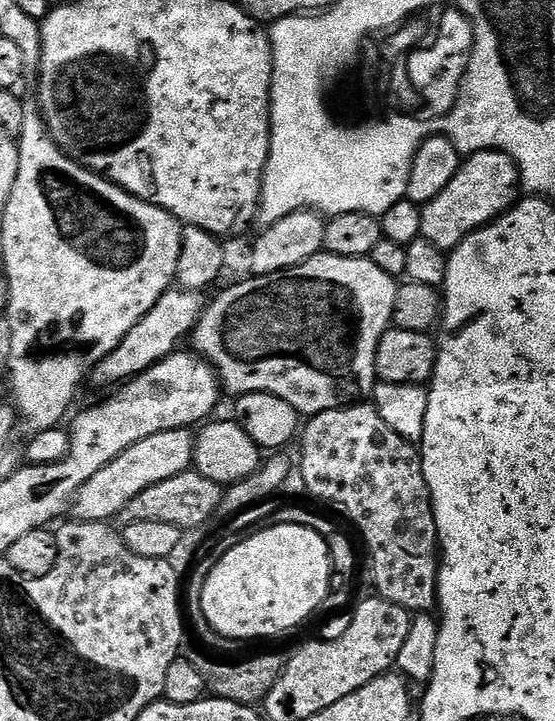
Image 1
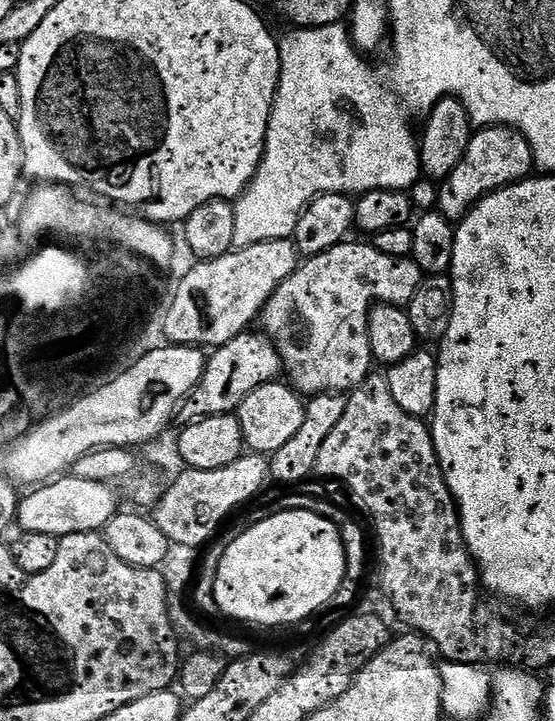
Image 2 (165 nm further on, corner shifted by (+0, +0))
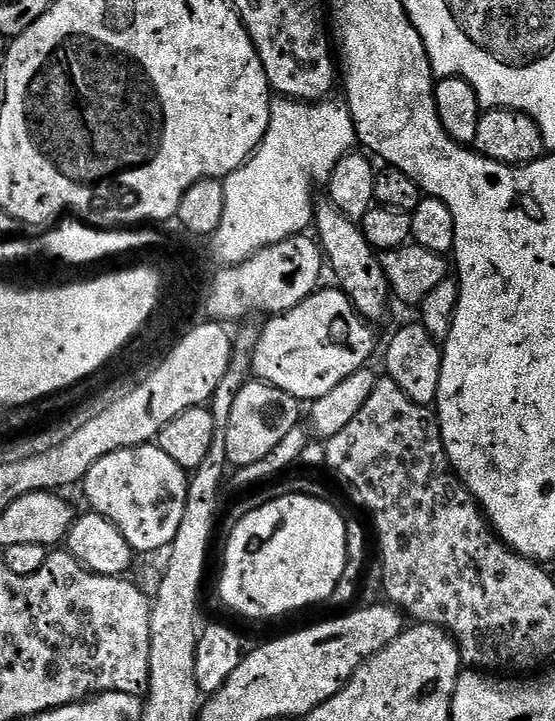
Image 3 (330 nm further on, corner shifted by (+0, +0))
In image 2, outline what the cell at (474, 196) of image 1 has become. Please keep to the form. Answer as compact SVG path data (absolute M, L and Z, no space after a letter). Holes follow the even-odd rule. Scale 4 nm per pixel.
M503 126L481 128L473 131L472 141L462 162L458 162L458 166L448 175L448 179L439 185L436 208L448 220L459 222L479 200L508 184L517 184L519 180L529 179L533 172L530 142L526 142L521 132Z

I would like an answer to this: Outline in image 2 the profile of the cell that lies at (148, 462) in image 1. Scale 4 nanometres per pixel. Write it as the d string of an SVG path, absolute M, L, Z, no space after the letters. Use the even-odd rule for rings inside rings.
M65 474L43 486L37 487L20 501L18 524L24 532L69 536L83 532L100 532L108 519L118 511L116 496L111 487L100 482L90 482L71 474Z

